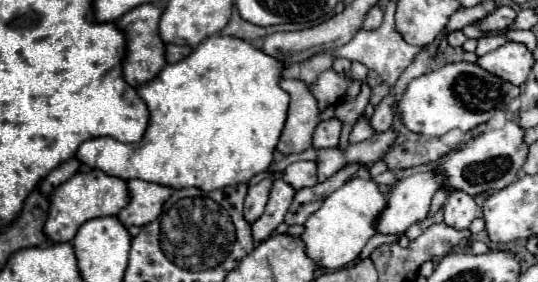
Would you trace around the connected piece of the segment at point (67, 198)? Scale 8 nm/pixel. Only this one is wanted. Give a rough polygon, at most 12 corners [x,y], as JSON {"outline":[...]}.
{"outline":[[100,169],[50,195],[46,235],[70,241],[88,219],[118,215],[128,183]]}

